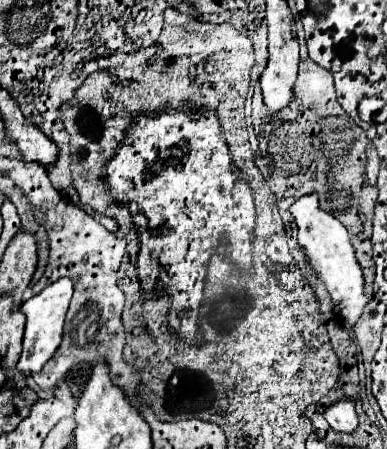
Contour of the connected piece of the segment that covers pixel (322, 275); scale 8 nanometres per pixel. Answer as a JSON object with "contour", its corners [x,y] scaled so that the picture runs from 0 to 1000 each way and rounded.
{"contour":[[[788,434],[788,439],[767,443],[747,470],[762,483],[762,497],[773,510],[767,537],[788,559],[793,595],[819,612],[819,621],[840,635],[840,644],[855,657],[860,702],[876,706],[876,719],[886,733],[912,733],[953,675],[953,657],[943,657],[943,648],[938,648],[938,639],[943,639],[938,604],[922,581],[917,555],[902,537],[897,510],[860,479],[850,479],[845,470],[835,470],[824,461],[819,434]]]}

